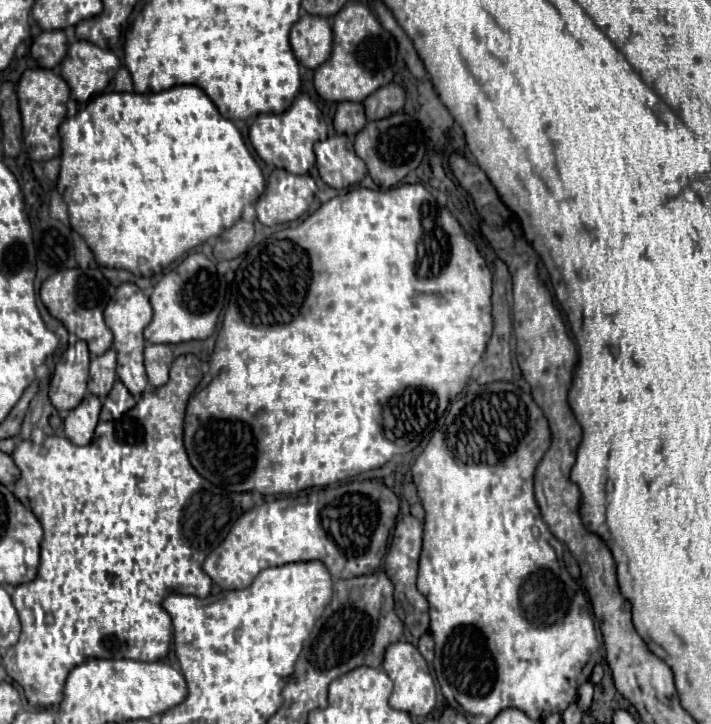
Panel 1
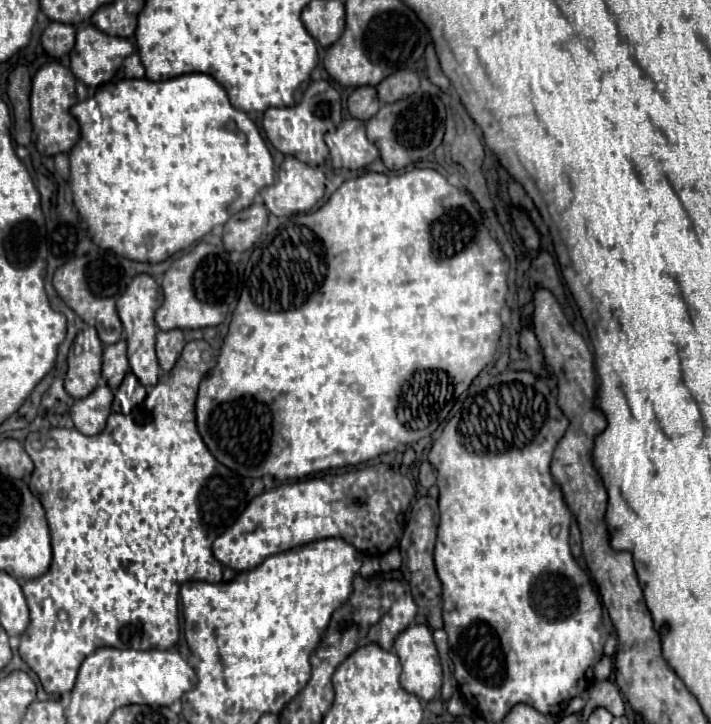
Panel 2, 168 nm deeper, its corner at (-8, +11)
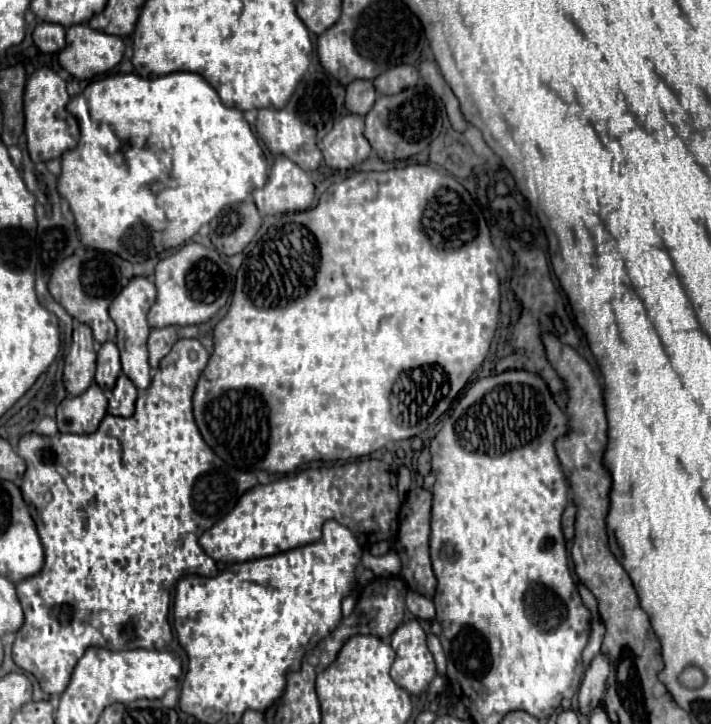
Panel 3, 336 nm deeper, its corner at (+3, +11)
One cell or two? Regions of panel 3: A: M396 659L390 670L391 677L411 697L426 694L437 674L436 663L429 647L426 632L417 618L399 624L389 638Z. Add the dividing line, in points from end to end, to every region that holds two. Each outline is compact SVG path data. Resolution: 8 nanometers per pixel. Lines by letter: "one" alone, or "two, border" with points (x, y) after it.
A: one

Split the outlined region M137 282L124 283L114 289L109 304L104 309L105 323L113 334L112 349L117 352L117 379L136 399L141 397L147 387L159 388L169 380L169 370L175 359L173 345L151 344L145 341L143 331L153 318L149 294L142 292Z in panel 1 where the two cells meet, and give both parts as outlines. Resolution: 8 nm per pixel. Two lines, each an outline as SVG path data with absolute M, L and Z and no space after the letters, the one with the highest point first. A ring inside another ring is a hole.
M136 281L124 283L114 289L109 304L104 309L103 316L113 334L111 347L117 352L117 379L124 383L132 396L139 399L149 385L143 359L143 352L147 343L143 331L153 318L153 309L150 305L148 292L144 294L136 284Z
M146 343L143 352L149 387L159 388L169 380L169 370L175 359L173 345Z

